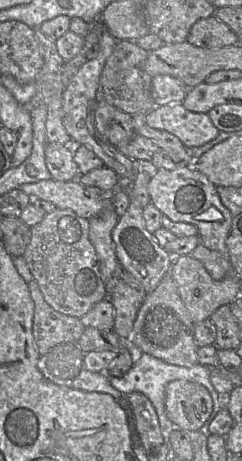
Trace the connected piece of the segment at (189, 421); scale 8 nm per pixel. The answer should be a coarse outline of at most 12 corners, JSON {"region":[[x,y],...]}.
{"region":[[201,384],[166,386],[175,429],[200,431],[215,404]]}

